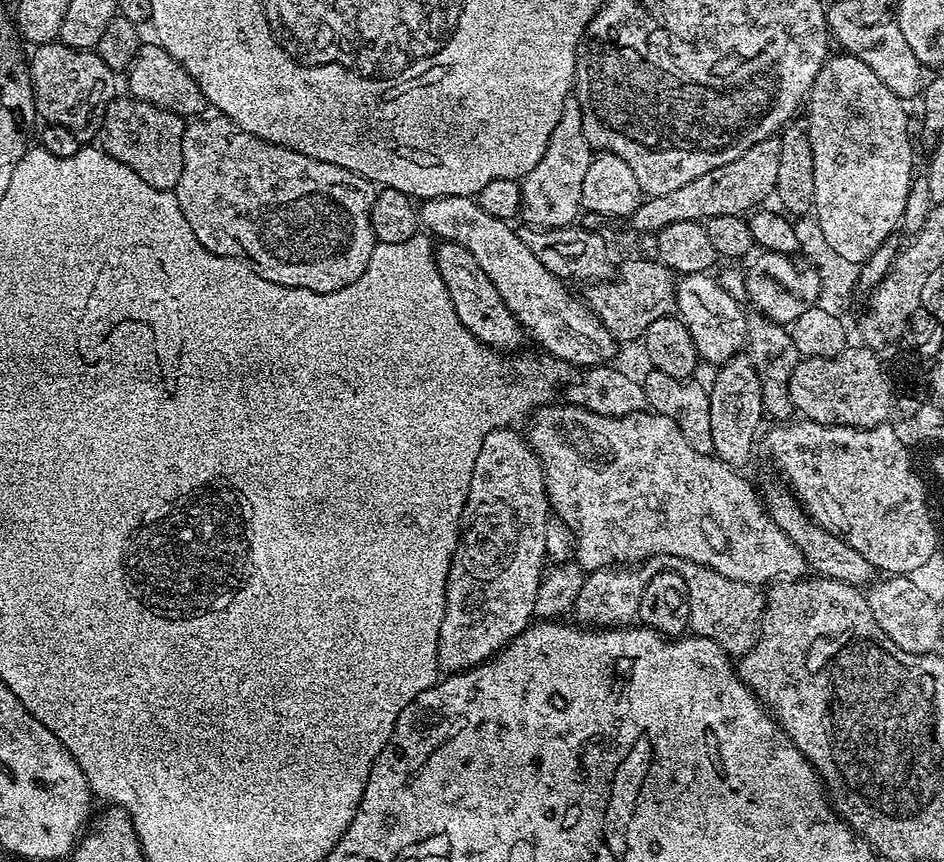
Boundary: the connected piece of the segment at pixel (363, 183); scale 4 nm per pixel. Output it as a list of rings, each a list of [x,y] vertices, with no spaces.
[[[196,118],[184,129],[182,138],[182,174],[175,186],[178,206],[182,206],[182,214],[186,214],[186,222],[190,222],[190,230],[194,230],[194,238],[219,256],[235,256],[243,258],[256,270],[256,275],[266,278],[275,284],[287,288],[305,288],[311,292],[337,292],[350,286],[366,270],[372,252],[378,243],[374,230],[370,226],[370,206],[376,197],[377,189],[372,181],[357,172],[346,170],[342,166],[334,166],[330,162],[322,162],[318,158],[310,158],[306,154],[296,152],[286,144],[271,144],[253,132],[240,128],[233,120],[216,118],[220,120],[204,120]]]

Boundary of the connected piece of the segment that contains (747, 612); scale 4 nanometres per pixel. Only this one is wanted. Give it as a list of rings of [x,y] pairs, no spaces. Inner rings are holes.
[[[696,566],[691,571],[691,579],[697,580],[697,584],[688,589],[691,631],[695,635],[717,640],[720,647],[729,654],[750,651],[761,636],[760,621],[764,618],[766,607],[765,593],[757,585],[731,580],[715,572],[713,568]]]

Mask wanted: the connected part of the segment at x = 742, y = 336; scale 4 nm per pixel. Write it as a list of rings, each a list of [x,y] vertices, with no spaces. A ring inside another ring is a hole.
[[[709,273],[683,275],[676,285],[676,309],[695,343],[697,355],[713,364],[721,364],[737,355],[747,345],[748,319],[739,299],[729,294]]]

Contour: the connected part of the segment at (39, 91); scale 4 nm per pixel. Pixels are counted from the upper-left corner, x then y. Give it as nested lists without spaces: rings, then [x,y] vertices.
[[[53,42],[38,44],[30,52],[32,89],[36,99],[36,115],[41,121],[66,126],[82,142],[97,135],[104,121],[104,112],[109,102],[118,95],[117,73],[94,50],[71,48],[66,44]]]

